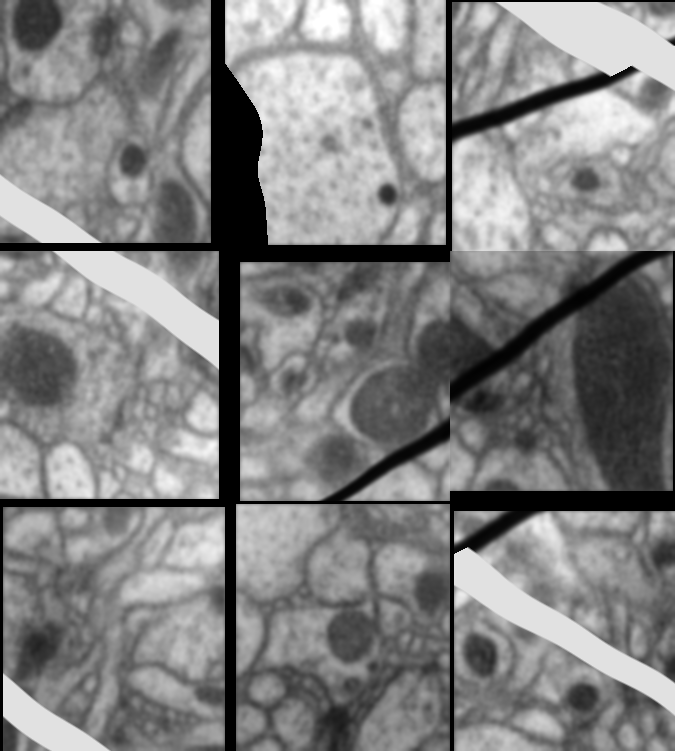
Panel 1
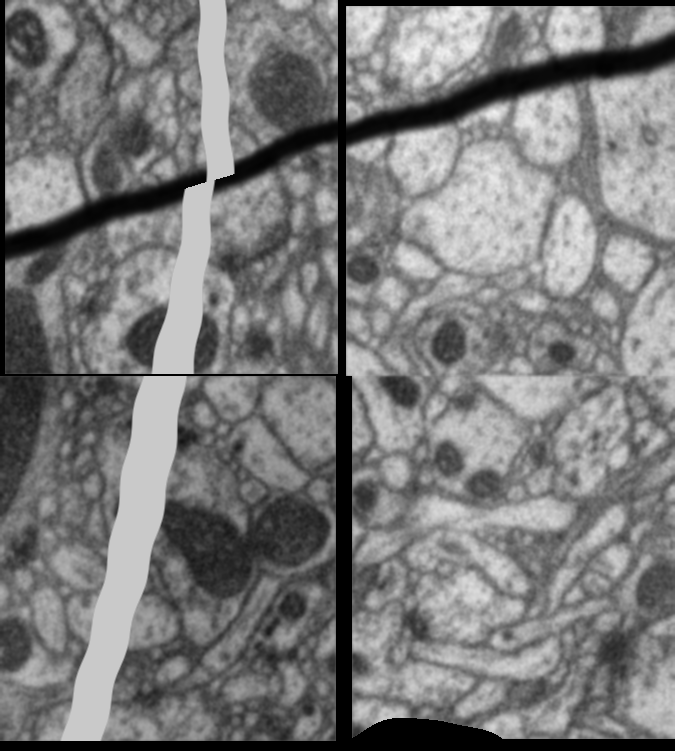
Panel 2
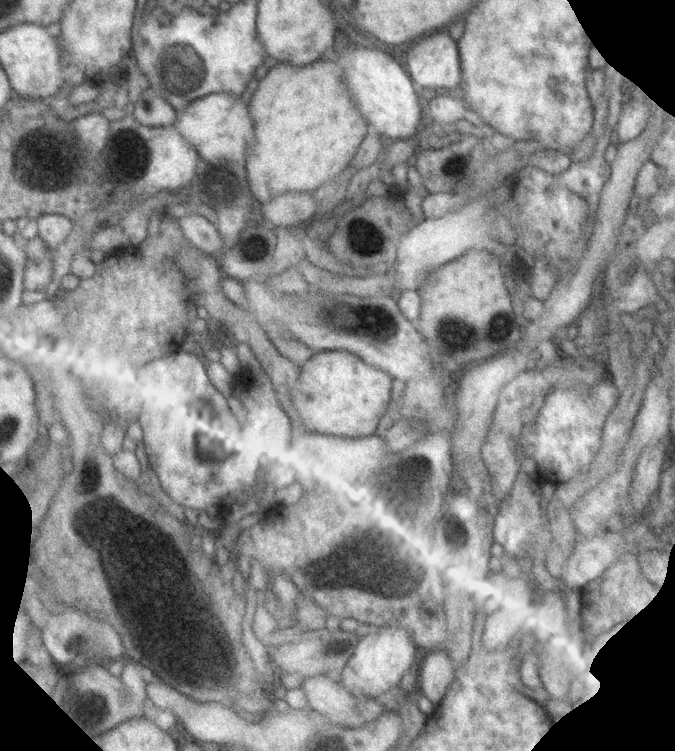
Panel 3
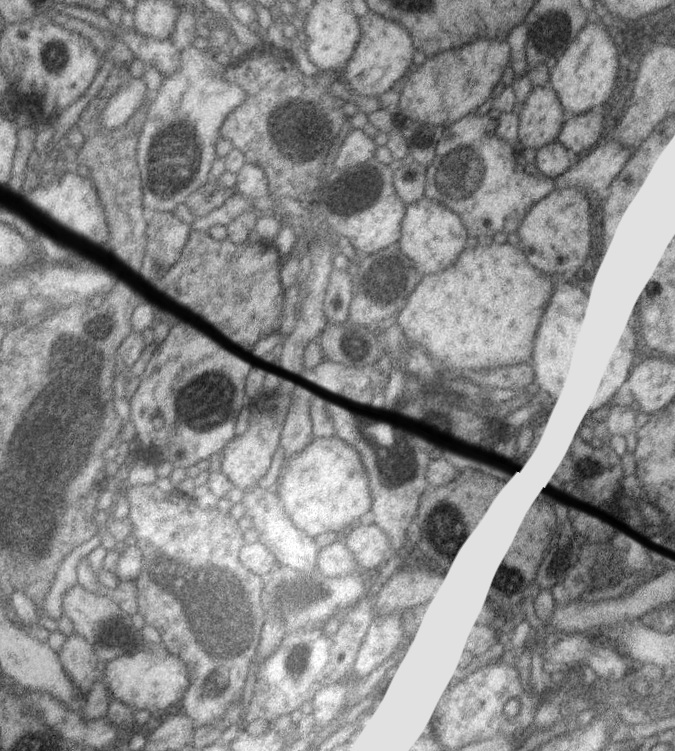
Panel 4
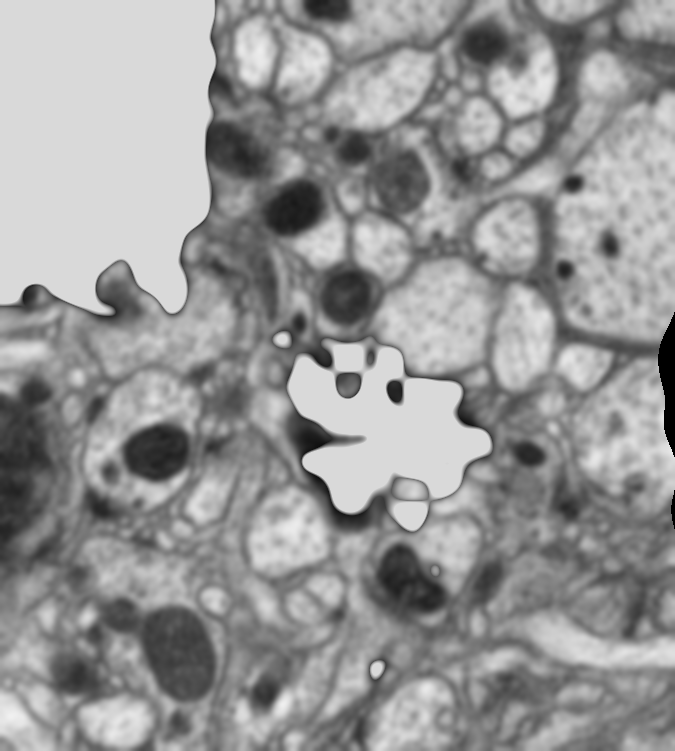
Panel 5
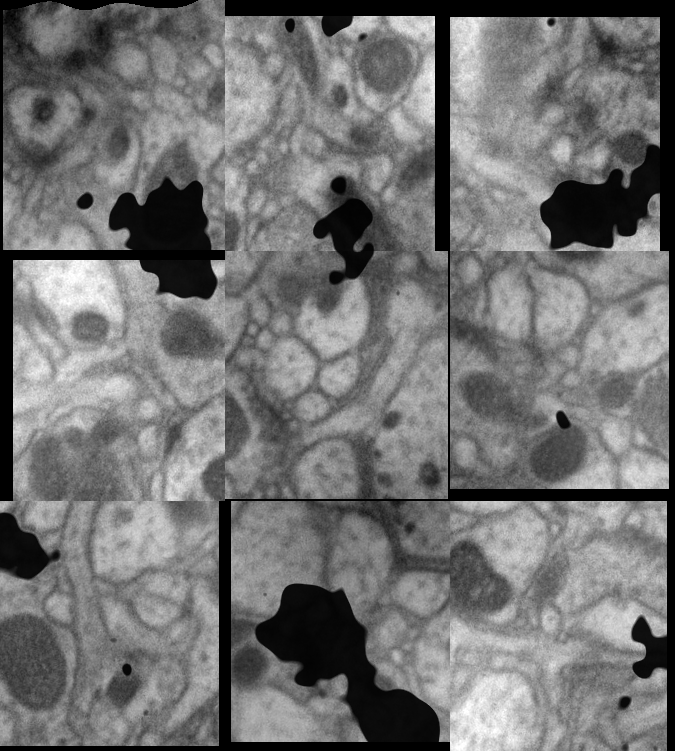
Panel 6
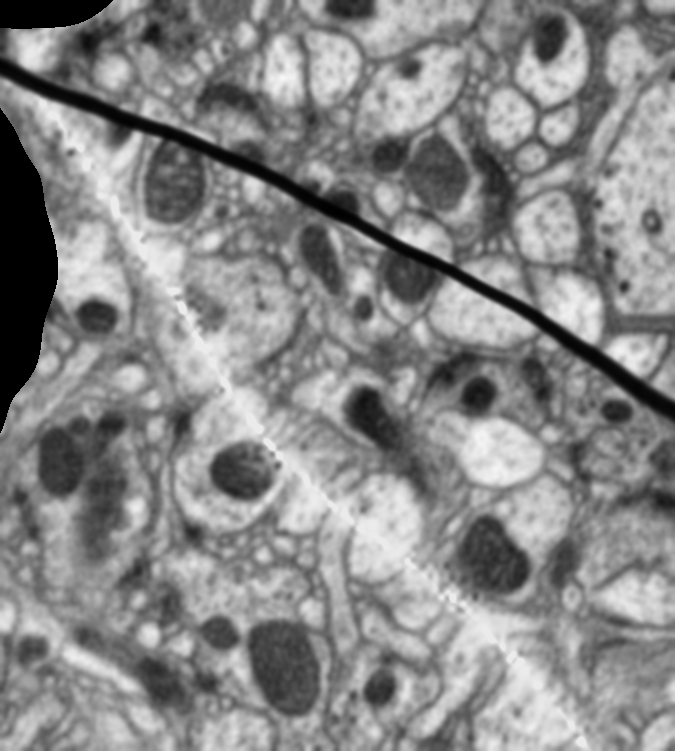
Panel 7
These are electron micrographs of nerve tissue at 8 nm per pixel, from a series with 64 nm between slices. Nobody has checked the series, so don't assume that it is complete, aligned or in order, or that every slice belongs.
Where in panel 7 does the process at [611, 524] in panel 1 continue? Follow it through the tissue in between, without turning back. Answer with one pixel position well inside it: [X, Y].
[386, 518]

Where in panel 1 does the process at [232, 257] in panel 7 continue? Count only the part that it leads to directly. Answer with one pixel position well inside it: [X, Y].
[39, 159]

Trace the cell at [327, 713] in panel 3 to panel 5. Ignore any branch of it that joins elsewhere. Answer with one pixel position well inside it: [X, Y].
[42, 700]

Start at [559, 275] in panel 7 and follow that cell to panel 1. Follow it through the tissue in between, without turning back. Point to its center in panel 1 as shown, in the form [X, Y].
[384, 12]

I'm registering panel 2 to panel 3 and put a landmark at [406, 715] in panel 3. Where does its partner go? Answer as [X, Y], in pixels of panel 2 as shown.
[127, 679]

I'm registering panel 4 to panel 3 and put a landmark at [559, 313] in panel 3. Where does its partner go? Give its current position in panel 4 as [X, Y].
[555, 619]

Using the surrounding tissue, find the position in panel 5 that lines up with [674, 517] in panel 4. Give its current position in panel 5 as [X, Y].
[618, 500]

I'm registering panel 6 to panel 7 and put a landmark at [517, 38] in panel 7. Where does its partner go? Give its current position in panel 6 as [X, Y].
[297, 289]

